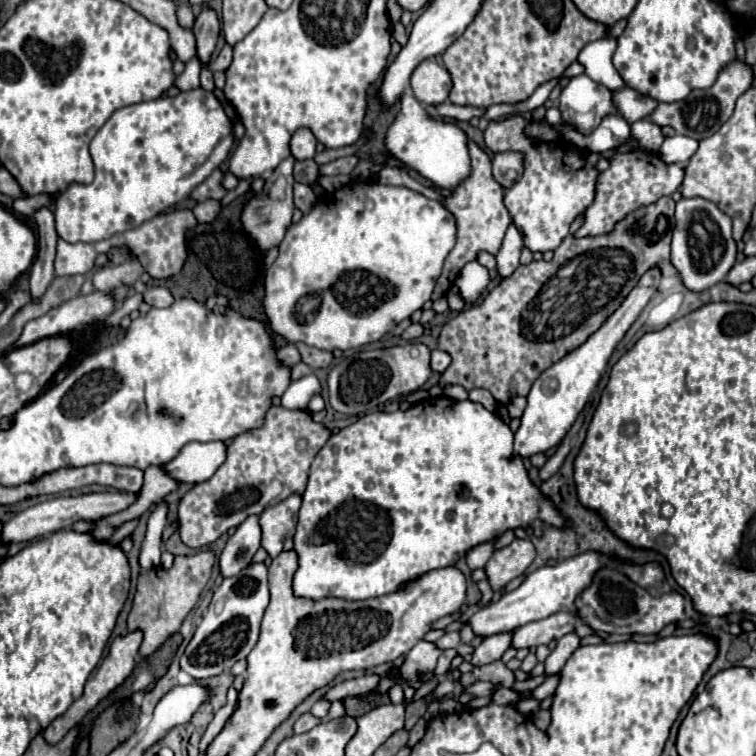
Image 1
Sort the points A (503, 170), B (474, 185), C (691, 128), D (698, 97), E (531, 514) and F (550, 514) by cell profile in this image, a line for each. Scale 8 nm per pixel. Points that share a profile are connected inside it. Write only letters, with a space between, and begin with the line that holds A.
A
B
C D
E F

